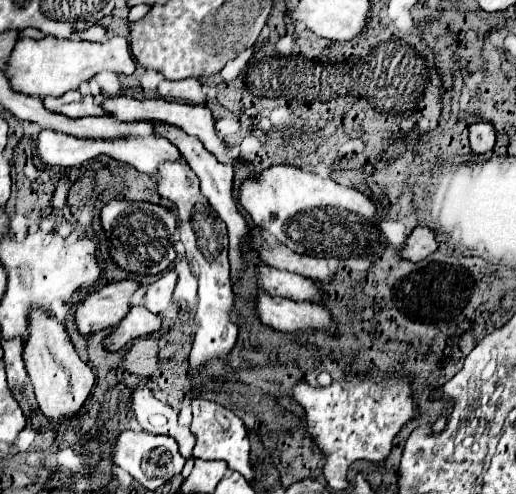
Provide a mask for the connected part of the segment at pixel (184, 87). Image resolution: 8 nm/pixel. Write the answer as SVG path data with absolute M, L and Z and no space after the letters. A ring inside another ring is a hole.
M183 79L183 81L161 81L155 93L163 99L183 99L191 103L203 103L205 93L197 79Z

